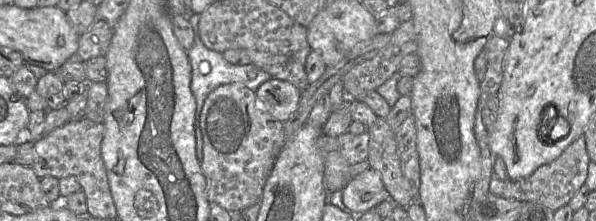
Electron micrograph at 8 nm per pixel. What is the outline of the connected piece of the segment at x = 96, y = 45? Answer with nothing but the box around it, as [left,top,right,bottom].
[77,19,113,61]

